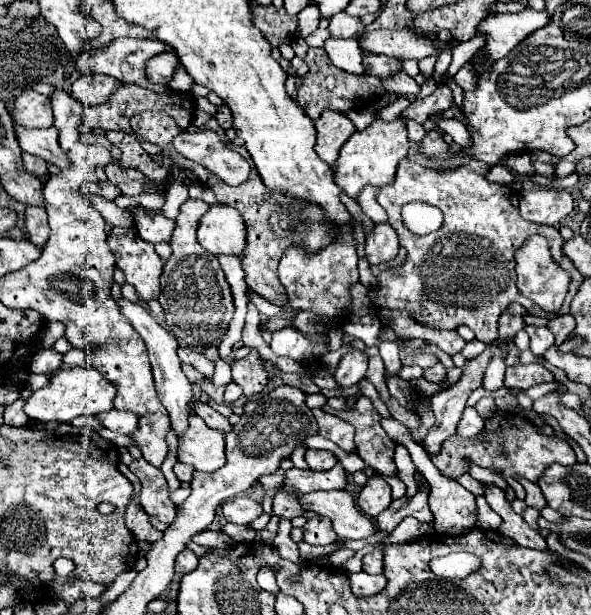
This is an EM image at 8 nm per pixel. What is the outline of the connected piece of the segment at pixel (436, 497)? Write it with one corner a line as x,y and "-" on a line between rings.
406,434
400,438
400,444
404,444
408,448
418,472
422,472
424,478
430,482
430,510
434,514
434,522
432,522
434,530
440,534
462,534
464,524
466,524
466,530
472,530
476,524
476,496
472,492
468,492
464,486
460,486
456,480
442,476
440,470
432,464
428,452
420,444
410,442
410,438
406,438

